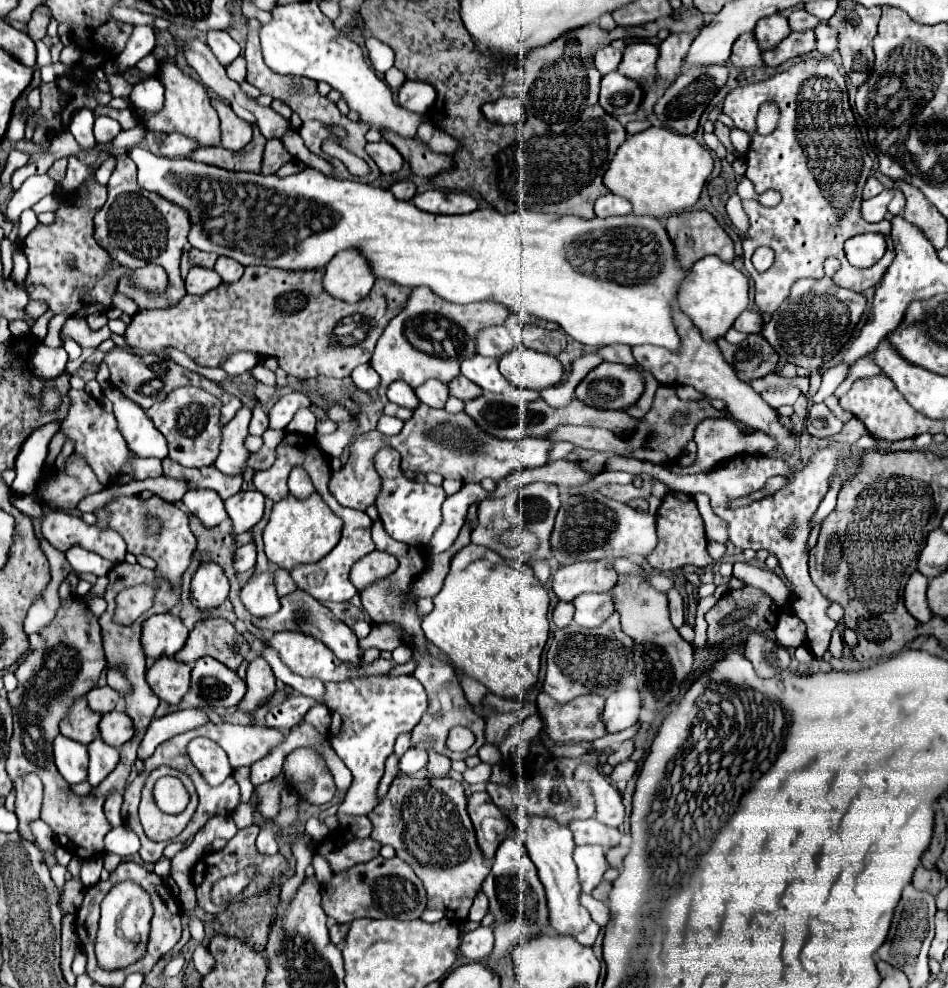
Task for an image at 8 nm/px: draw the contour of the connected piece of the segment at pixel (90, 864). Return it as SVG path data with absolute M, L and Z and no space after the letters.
M93 858L93 860L85 860L81 866L81 882L85 886L93 886L95 882L99 882L99 874L103 870L103 858Z

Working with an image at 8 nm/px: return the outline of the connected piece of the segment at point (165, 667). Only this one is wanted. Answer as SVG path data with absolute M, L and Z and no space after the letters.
M161 656L147 670L147 684L161 700L177 704L189 690L189 676L191 676L189 664L177 662L175 658L169 656Z

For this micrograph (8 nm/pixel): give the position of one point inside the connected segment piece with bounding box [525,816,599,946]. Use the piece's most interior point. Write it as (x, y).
(550, 845)

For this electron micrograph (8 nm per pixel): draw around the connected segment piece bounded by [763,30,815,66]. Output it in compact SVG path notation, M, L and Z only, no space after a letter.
M813 30L805 32L791 32L779 46L771 50L763 50L763 62L767 66L779 66L789 58L803 56L815 50L815 34Z

